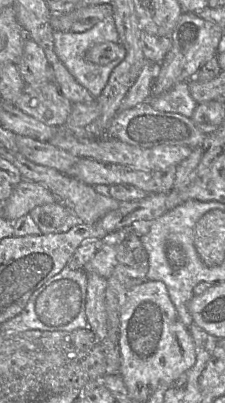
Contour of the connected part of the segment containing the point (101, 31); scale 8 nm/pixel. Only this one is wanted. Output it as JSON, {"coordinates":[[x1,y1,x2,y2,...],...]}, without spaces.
{"coordinates":[[113,16,98,22,92,28,83,32,62,32,53,31,54,50,59,60,64,64,69,73,75,80,94,98,100,97,105,88,113,69,123,60,125,49,120,45,118,58,106,65,97,65,86,60,86,52,94,45,104,42,113,42,119,44,119,35,115,26]]}

